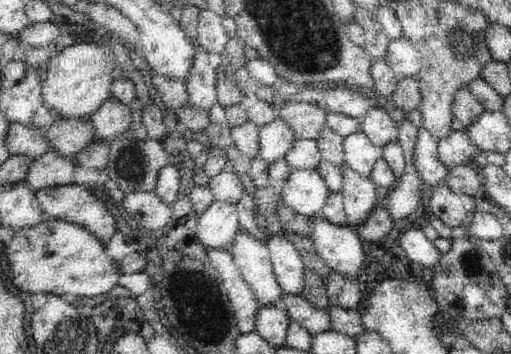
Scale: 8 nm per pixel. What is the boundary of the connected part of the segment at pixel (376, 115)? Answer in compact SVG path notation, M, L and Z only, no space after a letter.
M371 107L360 120L362 132L376 147L396 142L399 136L399 124L391 117L391 111L385 107Z

